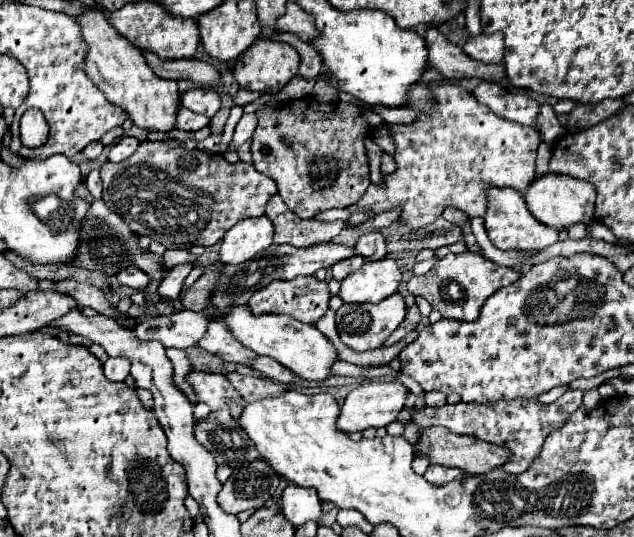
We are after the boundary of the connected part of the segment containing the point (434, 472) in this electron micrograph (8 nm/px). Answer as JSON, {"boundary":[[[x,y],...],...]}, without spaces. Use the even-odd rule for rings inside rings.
{"boundary":[[[430,465],[430,467],[426,469],[426,473],[424,473],[426,481],[430,481],[430,483],[434,483],[434,485],[442,485],[442,483],[452,481],[452,479],[458,479],[458,477],[462,477],[462,475],[464,475],[464,473],[462,473],[460,469],[446,469],[446,467],[442,467],[442,465]]]}

